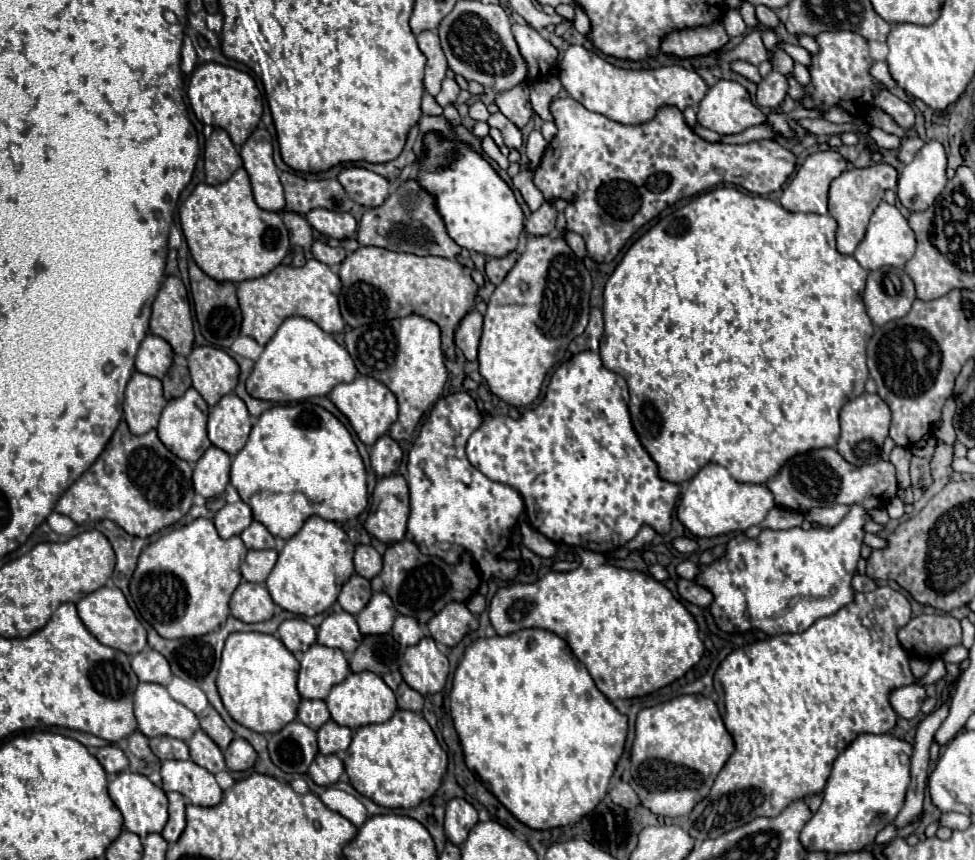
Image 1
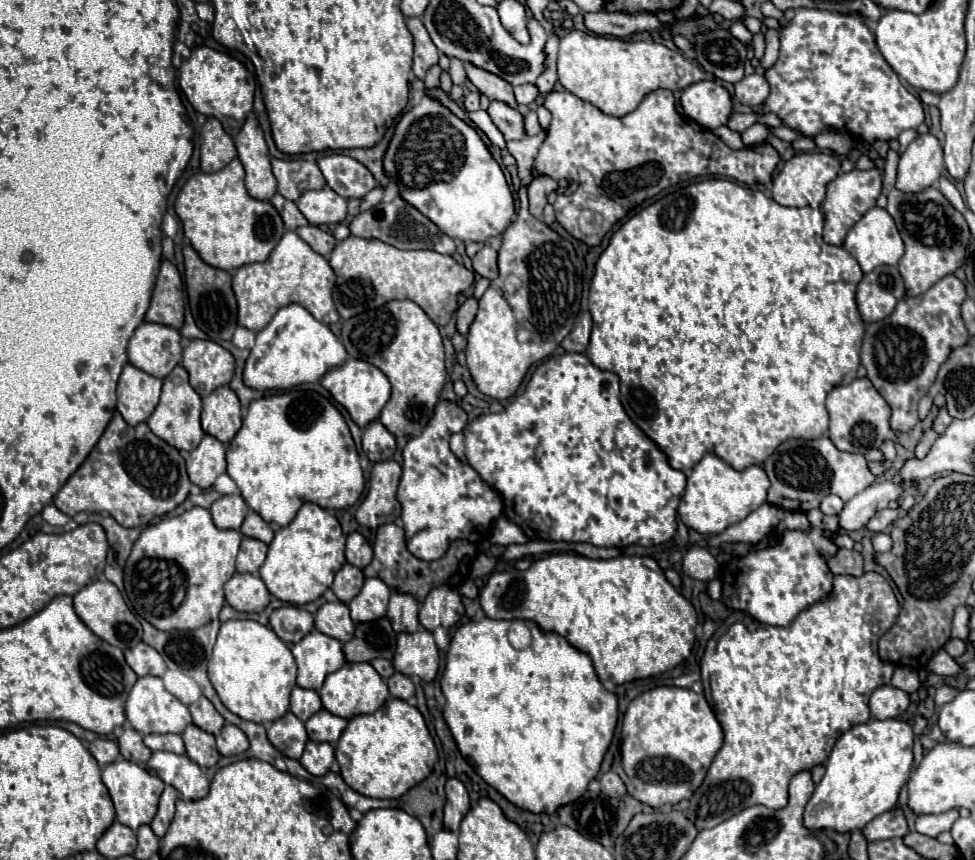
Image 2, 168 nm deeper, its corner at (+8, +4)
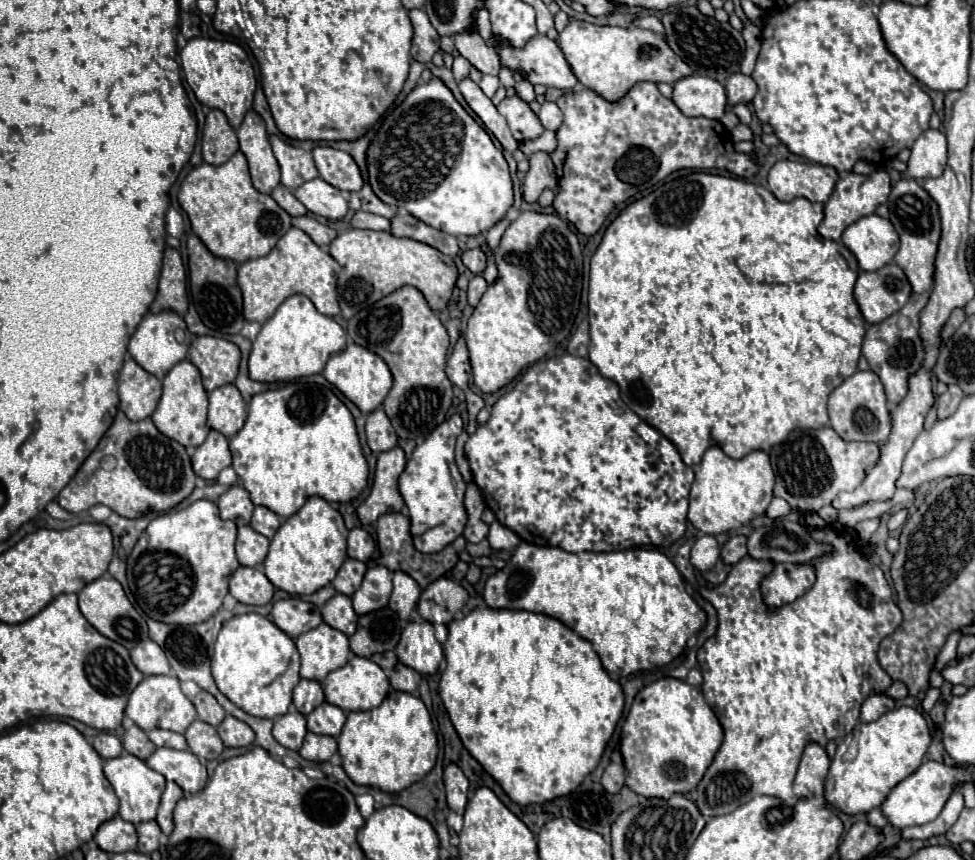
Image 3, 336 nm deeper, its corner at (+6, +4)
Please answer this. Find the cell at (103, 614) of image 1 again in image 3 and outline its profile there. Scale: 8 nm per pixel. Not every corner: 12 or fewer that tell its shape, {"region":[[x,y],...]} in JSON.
{"region":[[97,578],[79,610],[109,640],[133,648],[149,638],[123,586]]}

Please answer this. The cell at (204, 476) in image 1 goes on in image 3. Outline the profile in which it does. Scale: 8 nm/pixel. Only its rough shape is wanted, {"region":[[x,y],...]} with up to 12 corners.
{"region":[[211,430],[195,448],[191,464],[197,476],[215,480],[231,466],[227,438]]}

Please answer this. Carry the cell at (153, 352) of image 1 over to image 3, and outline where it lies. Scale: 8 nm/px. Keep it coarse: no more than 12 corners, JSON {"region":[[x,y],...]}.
{"region":[[177,312],[145,314],[129,354],[159,380],[187,358]]}

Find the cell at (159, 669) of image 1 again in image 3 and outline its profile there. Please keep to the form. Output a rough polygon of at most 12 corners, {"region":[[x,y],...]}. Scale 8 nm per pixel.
{"region":[[143,640],[131,650],[133,664],[145,676],[169,674],[163,648]]}

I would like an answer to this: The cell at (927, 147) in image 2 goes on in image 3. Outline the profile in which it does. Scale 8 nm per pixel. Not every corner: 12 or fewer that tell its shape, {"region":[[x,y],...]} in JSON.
{"region":[[925,130],[911,148],[907,174],[937,178],[947,164],[941,130]]}

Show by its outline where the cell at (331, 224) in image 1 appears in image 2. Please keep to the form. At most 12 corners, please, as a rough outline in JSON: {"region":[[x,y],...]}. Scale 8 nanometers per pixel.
{"region":[[329,186],[303,192],[297,208],[315,226],[341,224],[347,200]]}

